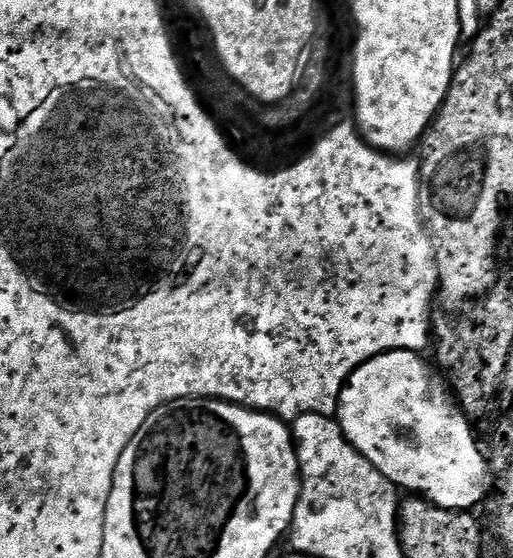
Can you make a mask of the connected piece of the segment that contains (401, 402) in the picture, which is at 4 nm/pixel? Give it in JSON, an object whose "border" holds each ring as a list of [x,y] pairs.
{"border":[[[393,349],[376,355],[363,363],[338,397],[336,420],[342,426],[344,435],[367,459],[399,490],[410,495],[421,495],[434,505],[445,509],[473,510],[492,489],[492,474],[488,457],[478,450],[478,441],[470,430],[471,418],[462,412],[443,374],[433,364],[425,361],[422,353],[407,349]]]}

